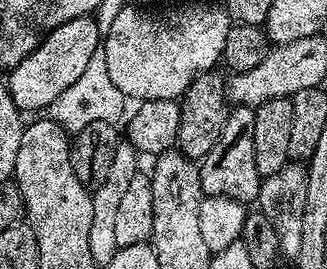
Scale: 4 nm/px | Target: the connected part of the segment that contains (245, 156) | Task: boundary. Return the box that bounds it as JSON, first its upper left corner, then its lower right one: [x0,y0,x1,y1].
[200,106,262,205]

